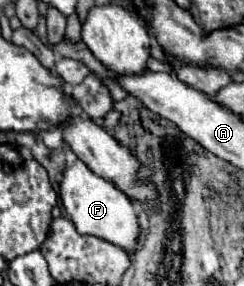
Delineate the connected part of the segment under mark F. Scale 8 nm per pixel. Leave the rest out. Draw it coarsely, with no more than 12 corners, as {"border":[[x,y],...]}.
{"border":[[83,161],[59,197],[79,233],[139,249],[135,205]]}

